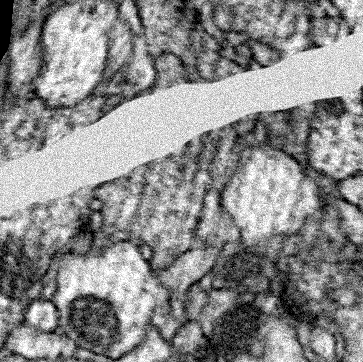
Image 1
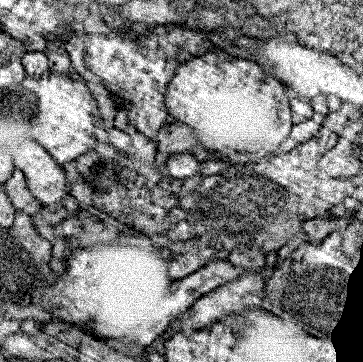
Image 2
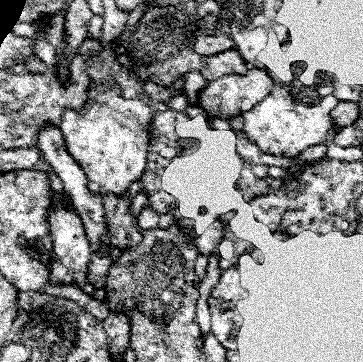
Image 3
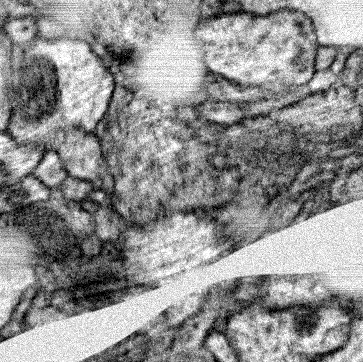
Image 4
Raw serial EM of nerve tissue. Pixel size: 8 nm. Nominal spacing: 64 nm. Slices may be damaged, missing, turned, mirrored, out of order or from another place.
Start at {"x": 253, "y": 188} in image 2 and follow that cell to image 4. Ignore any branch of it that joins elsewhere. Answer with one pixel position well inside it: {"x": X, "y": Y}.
{"x": 316, "y": 125}

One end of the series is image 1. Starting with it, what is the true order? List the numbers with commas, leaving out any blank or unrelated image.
1, 4, 3, 2

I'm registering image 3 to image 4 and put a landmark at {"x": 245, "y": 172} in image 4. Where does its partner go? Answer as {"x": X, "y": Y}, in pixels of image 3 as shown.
{"x": 146, "y": 244}

